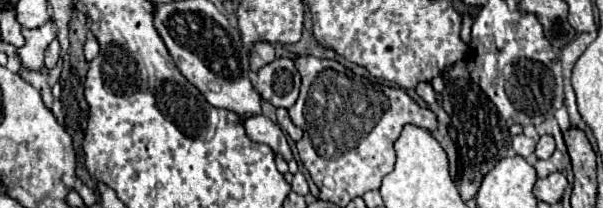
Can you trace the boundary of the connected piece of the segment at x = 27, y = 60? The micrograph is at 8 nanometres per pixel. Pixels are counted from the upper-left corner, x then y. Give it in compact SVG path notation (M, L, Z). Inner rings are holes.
M47 22L41 28L35 28L35 30L23 28L21 34L25 38L25 44L21 48L17 48L17 60L29 72L43 68L43 52L49 46L49 42L55 38L51 22Z

